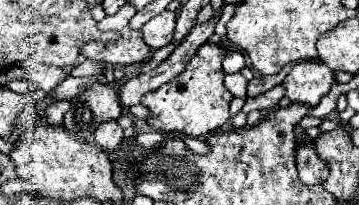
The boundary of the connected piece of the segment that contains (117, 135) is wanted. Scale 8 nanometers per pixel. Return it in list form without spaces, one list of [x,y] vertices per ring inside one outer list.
[[[107,121],[99,125],[99,131],[95,131],[95,143],[109,153],[117,151],[123,141],[123,129],[117,125],[117,121]]]

